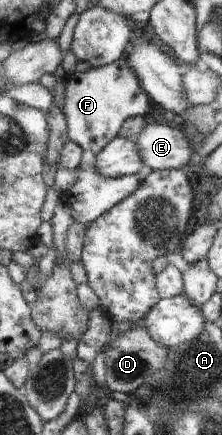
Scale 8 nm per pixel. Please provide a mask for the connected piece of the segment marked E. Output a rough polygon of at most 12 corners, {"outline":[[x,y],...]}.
{"outline":[[145,124],[133,142],[147,171],[180,170],[196,151],[178,130]]}

